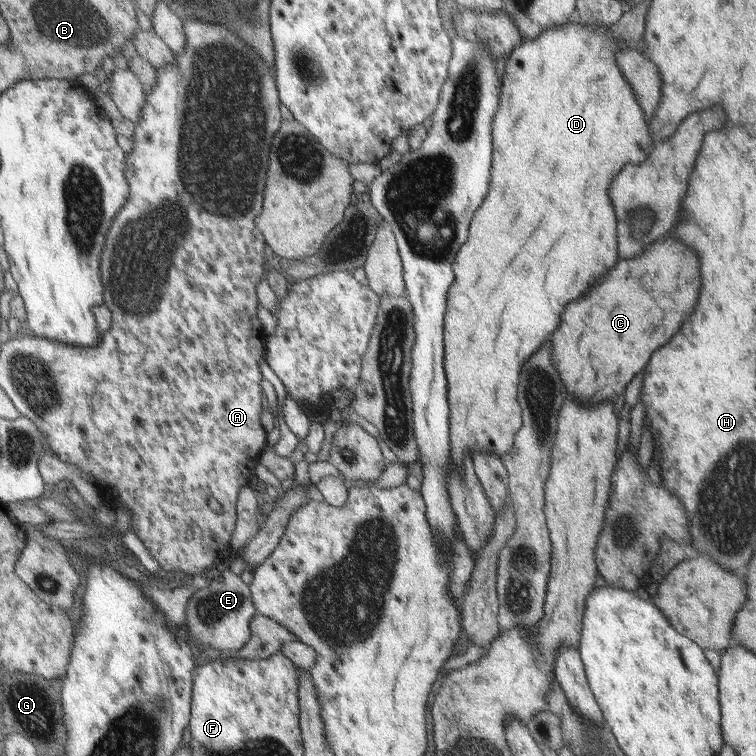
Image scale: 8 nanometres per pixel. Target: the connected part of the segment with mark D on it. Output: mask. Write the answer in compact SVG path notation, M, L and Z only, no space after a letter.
M572 18L563 27L546 29L534 41L523 41L516 45L505 64L502 75L503 112L499 112L499 120L495 120L495 168L491 168L491 188L487 188L487 200L483 200L483 208L479 208L475 224L471 224L471 240L467 240L467 248L459 252L459 260L455 260L455 284L449 286L451 300L447 300L447 384L451 384L451 396L447 396L447 400L451 400L451 458L459 468L462 468L461 462L465 454L471 456L473 453L488 453L498 456L501 460L509 456L513 434L521 426L521 410L515 398L519 382L517 374L521 364L533 352L537 352L537 348L553 334L563 308L569 302L575 302L581 296L585 296L593 282L605 280L607 272L617 262L615 216L607 200L607 186L611 178L621 170L621 166L641 164L649 156L651 140L641 118L641 110L637 108L637 102L629 86L621 78L613 62L615 50L623 49L623 46L616 46L613 40L607 37L607 30L597 29L596 25L579 25Z

